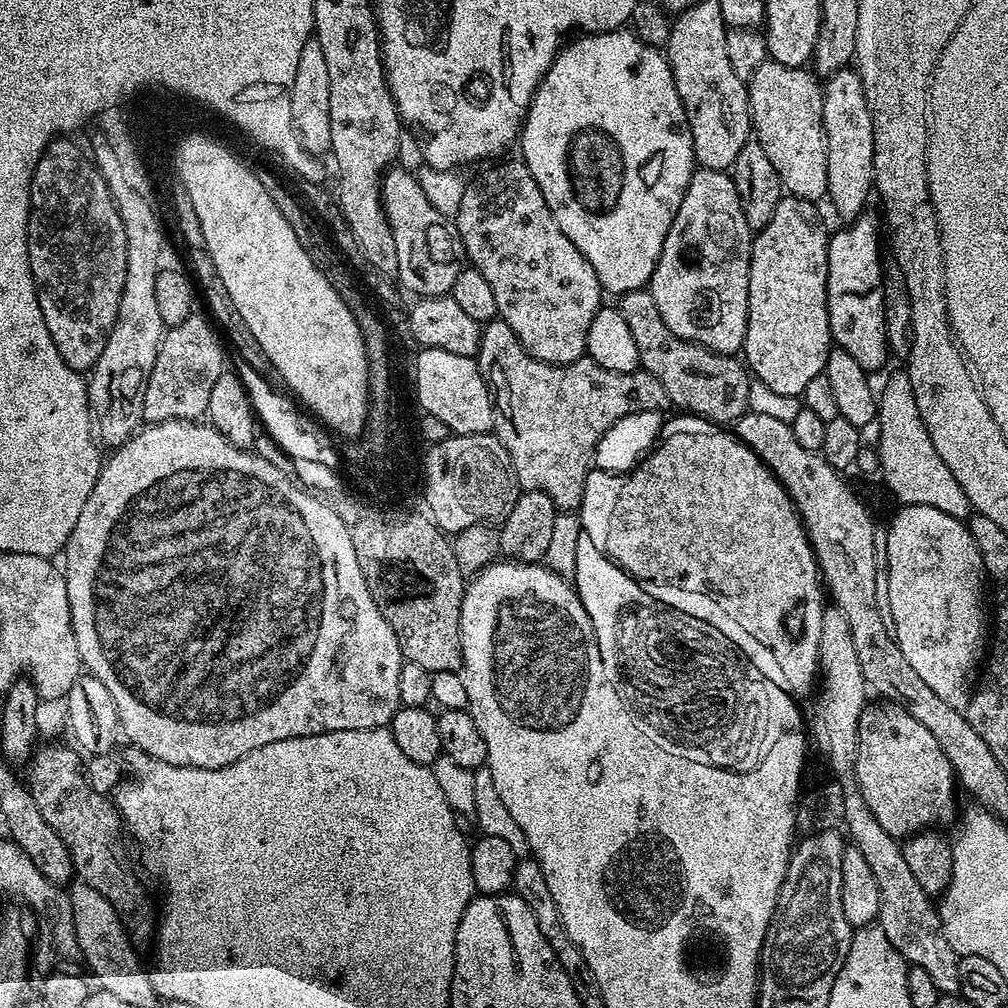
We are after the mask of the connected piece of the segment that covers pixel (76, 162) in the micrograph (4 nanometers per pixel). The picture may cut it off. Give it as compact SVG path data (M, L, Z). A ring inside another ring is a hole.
M57 138L49 142L44 153L40 155L40 160L36 163L36 169L32 175L32 185L30 186L30 206L31 212L28 213L28 257L30 258L30 270L32 277L36 283L36 297L38 298L38 306L42 306L42 318L46 318L46 330L50 330L50 338L54 338L54 346L58 346L58 354L62 354L62 358L66 362L66 366L70 366L74 371L81 374L91 373L92 367L98 362L98 358L102 358L102 350L106 350L106 338L110 338L110 330L114 330L114 322L118 318L118 302L122 302L122 286L126 286L126 230L122 226L122 218L118 214L115 202L112 201L112 194L108 189L108 183L101 175L100 169L89 158L89 155L83 152L78 145L72 141L72 138Z

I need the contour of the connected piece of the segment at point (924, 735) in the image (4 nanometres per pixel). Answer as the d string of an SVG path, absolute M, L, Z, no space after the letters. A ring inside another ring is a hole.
M865 704L858 722L856 786L882 830L897 838L913 836L915 832L938 825L936 823L948 824L958 816L954 773L946 754L942 754L942 746L938 746L934 734L900 704Z

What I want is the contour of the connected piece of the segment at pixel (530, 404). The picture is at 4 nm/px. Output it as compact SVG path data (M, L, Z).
M499 318L483 325L480 329L480 351L478 353L478 363L481 369L486 370L486 379L489 389L492 393L492 406L494 409L494 435L500 439L502 446L506 446L506 454L510 454L510 462L514 462L514 474L518 474L518 482L521 489L530 492L541 492L546 494L556 503L557 509L560 510L576 510L584 500L584 487L586 486L586 478L590 469L593 467L593 456L599 440L603 438L608 430L620 418L626 417L628 414L636 414L638 411L661 411L669 407L670 401L666 390L662 386L662 382L658 382L658 378L654 378L654 374L637 370L634 372L619 372L618 370L606 370L606 366L598 366L598 362L587 358L581 358L572 364L551 364L550 362L542 362L538 358L526 351L522 346L522 342L518 342L518 338L514 334L514 330L510 330L510 326L506 326L506 322Z

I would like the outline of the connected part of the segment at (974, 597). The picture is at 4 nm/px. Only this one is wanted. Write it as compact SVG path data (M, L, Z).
M905 504L897 507L897 512L893 514L892 521L888 524L888 533L882 536L882 560L888 563L888 598L886 594L886 612L890 617L890 628L894 633L897 646L906 654L906 662L910 662L910 667L942 698L942 702L947 702L950 706L961 710L967 709L968 699L972 697L974 685L978 680L978 673L982 668L982 661L986 656L986 645L990 640L990 616L984 613L984 584L986 588L986 573L982 554L970 534L967 523L959 516L942 514L942 510L934 510L934 506L918 506L917 504Z

